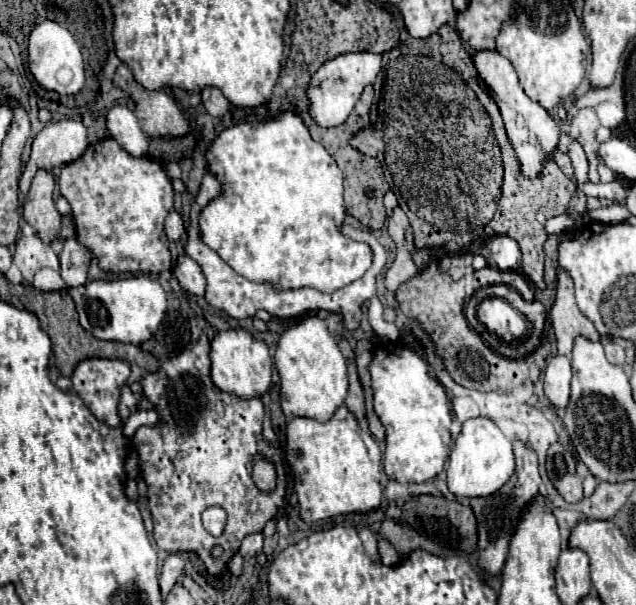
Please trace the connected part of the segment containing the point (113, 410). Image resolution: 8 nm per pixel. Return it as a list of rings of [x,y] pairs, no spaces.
[[[87,358],[77,364],[71,376],[73,390],[85,402],[85,406],[95,414],[97,420],[105,422],[111,428],[121,426],[121,418],[117,414],[117,402],[119,402],[119,390],[127,382],[127,378],[129,378],[129,362],[107,360],[107,358]]]

